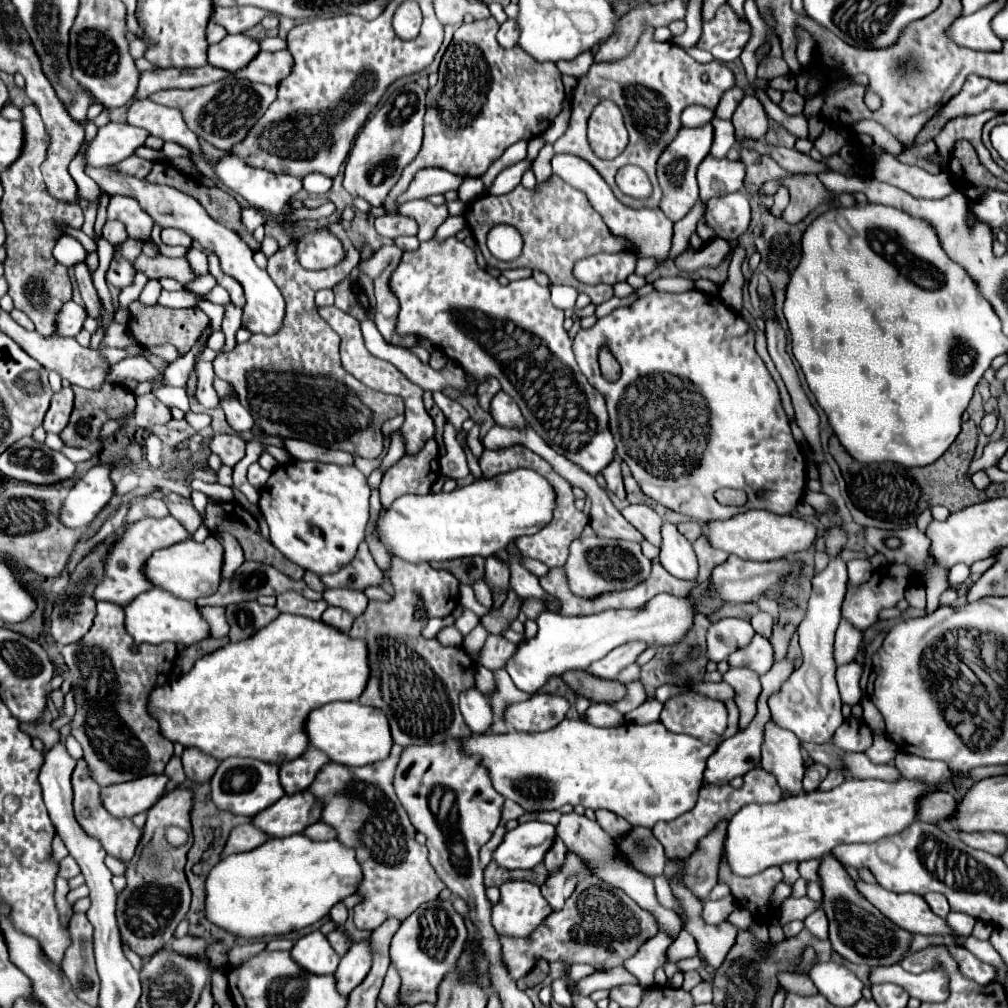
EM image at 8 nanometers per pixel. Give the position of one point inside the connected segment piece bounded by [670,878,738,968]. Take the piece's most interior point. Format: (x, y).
(714, 942)

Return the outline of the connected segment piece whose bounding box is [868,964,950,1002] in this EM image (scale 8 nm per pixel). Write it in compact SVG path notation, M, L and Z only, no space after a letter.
M894 964L886 968L870 968L868 980L870 984L884 984L884 982L898 984L910 996L922 1002L944 1002L950 996L946 972L940 968L926 970L922 974L910 974L900 964Z

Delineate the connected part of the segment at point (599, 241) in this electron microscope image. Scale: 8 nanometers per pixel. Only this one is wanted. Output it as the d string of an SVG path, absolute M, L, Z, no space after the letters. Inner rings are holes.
M552 176L548 182L540 186L540 190L526 190L522 184L518 184L512 192L504 196L482 196L472 202L472 206L466 210L466 222L472 228L472 234L486 258L486 262L498 270L506 268L530 268L540 270L548 274L552 284L568 284L574 286L578 292L586 292L592 300L592 304L602 304L608 298L613 297L613 286L608 284L582 284L574 278L572 268L578 260L600 254L600 252L620 252L626 250L626 240L616 238L610 234L608 226L600 220L600 214L590 206L586 194L580 190L568 186L558 176ZM496 224L508 224L514 226L522 238L524 238L524 250L522 256L518 256L512 262L502 262L494 256L490 256L490 250L486 246L486 234Z

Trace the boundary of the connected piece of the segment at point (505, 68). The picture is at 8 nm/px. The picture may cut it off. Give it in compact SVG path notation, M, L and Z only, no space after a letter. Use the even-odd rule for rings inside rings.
M494 18L486 20L474 20L472 24L462 24L462 34L454 34L454 40L446 48L442 62L440 62L440 78L434 88L426 94L426 118L424 118L424 144L418 152L416 160L404 168L402 178L392 188L386 208L394 212L394 200L408 188L414 174L422 168L444 168L452 174L458 174L462 178L480 178L492 162L496 162L508 146L512 146L518 140L532 140L540 136L550 122L562 112L564 104L564 86L562 86L562 74L556 68L556 64L544 62L538 64L534 58L530 58L520 46L514 46L512 50L506 50L496 40L498 22Z

